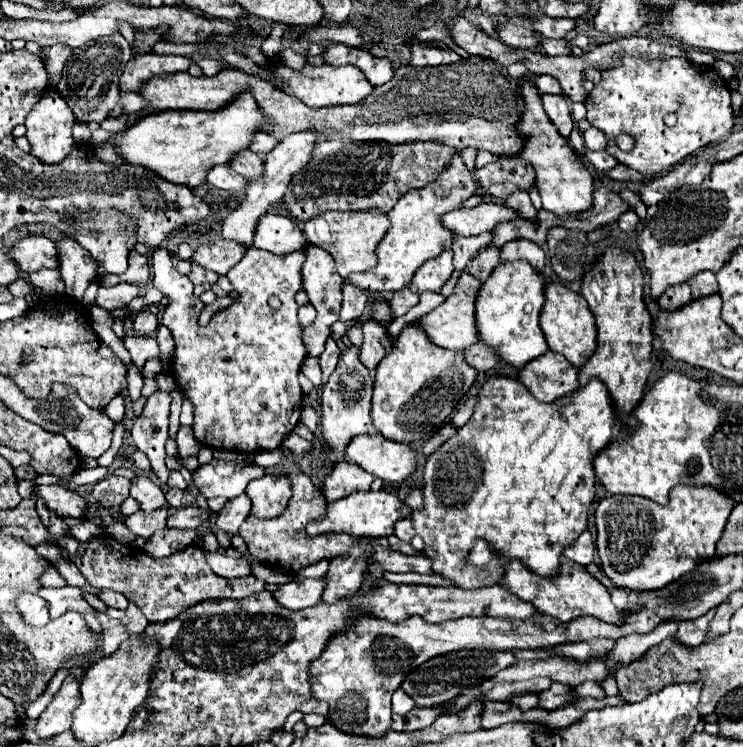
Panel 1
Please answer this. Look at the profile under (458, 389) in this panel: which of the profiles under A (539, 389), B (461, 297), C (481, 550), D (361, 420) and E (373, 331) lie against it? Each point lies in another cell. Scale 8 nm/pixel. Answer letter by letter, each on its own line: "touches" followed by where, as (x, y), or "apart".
A: apart
B: touches (432, 342)
C: apart
D: touches (370, 403)
E: touches (378, 362)

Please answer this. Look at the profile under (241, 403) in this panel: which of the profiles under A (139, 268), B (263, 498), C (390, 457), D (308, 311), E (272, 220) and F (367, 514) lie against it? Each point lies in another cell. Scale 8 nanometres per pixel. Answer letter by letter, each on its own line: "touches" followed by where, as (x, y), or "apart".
A: touches (150, 269)
B: apart
C: apart
D: touches (298, 318)
E: touches (275, 253)
F: apart

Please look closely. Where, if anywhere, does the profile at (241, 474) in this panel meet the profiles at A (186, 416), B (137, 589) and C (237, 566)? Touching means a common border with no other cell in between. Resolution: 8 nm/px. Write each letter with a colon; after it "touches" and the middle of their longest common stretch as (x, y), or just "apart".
A: apart
B: apart
C: apart

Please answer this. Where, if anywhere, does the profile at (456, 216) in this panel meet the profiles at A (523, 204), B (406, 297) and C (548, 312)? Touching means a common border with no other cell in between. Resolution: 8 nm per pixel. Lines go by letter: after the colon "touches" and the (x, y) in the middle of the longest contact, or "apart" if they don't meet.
A: touches (510, 209)
B: apart
C: apart

